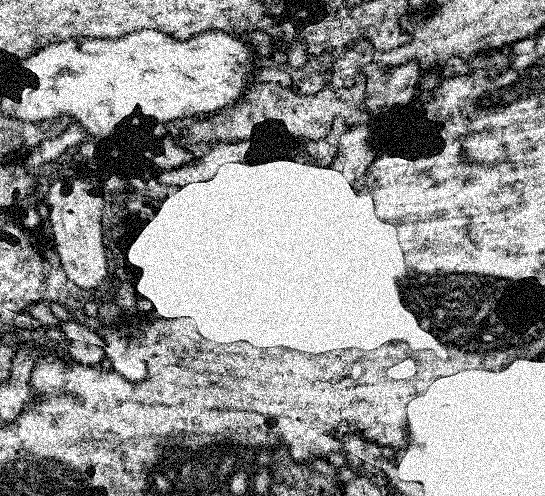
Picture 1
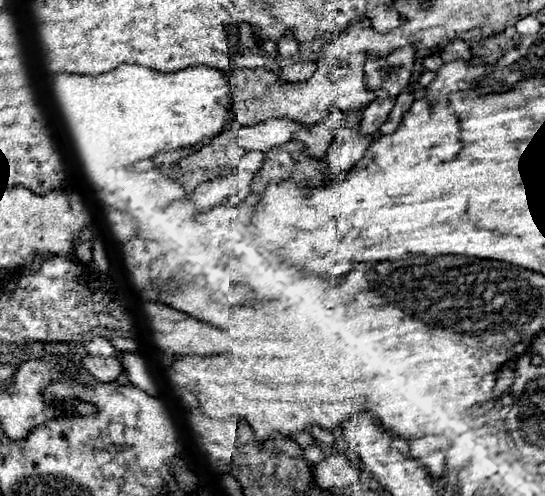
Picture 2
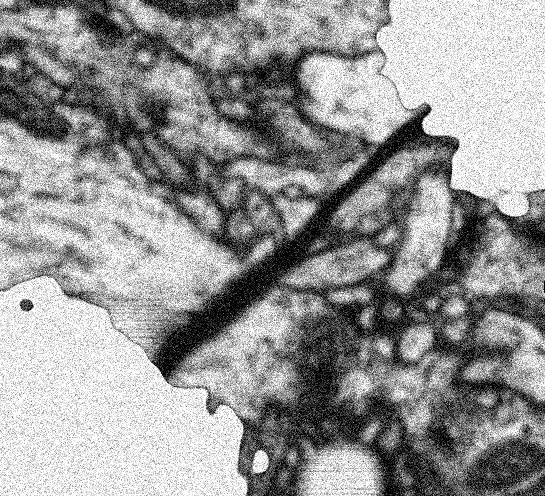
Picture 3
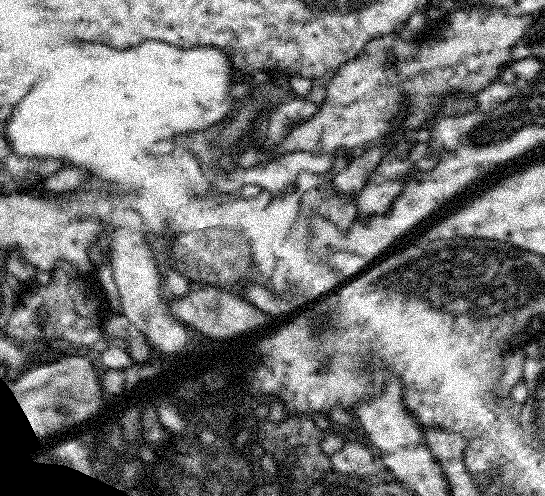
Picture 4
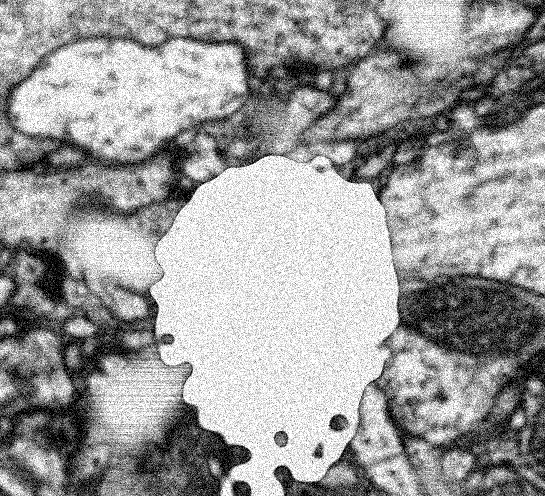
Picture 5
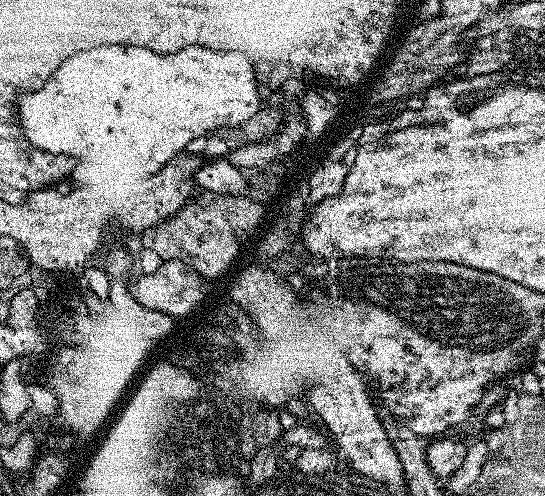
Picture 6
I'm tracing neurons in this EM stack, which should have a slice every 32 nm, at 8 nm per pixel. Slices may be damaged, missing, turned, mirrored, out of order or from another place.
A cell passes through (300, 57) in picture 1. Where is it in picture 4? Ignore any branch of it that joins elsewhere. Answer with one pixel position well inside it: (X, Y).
(302, 86)

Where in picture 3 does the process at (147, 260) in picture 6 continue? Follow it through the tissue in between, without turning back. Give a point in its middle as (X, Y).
(385, 239)

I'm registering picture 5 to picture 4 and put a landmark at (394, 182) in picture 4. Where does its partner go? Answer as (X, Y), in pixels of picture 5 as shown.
(375, 178)

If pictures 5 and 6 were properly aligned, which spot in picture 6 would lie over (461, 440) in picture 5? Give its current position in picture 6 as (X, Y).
(452, 434)

